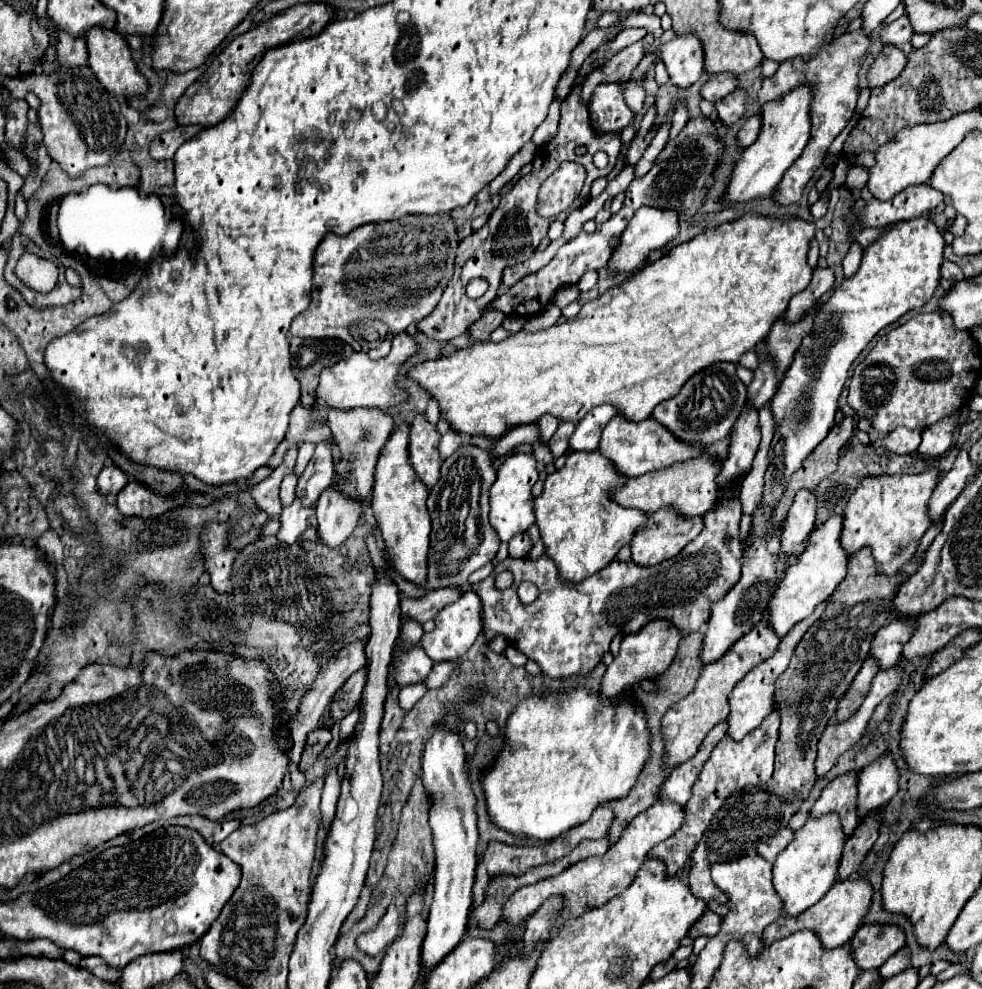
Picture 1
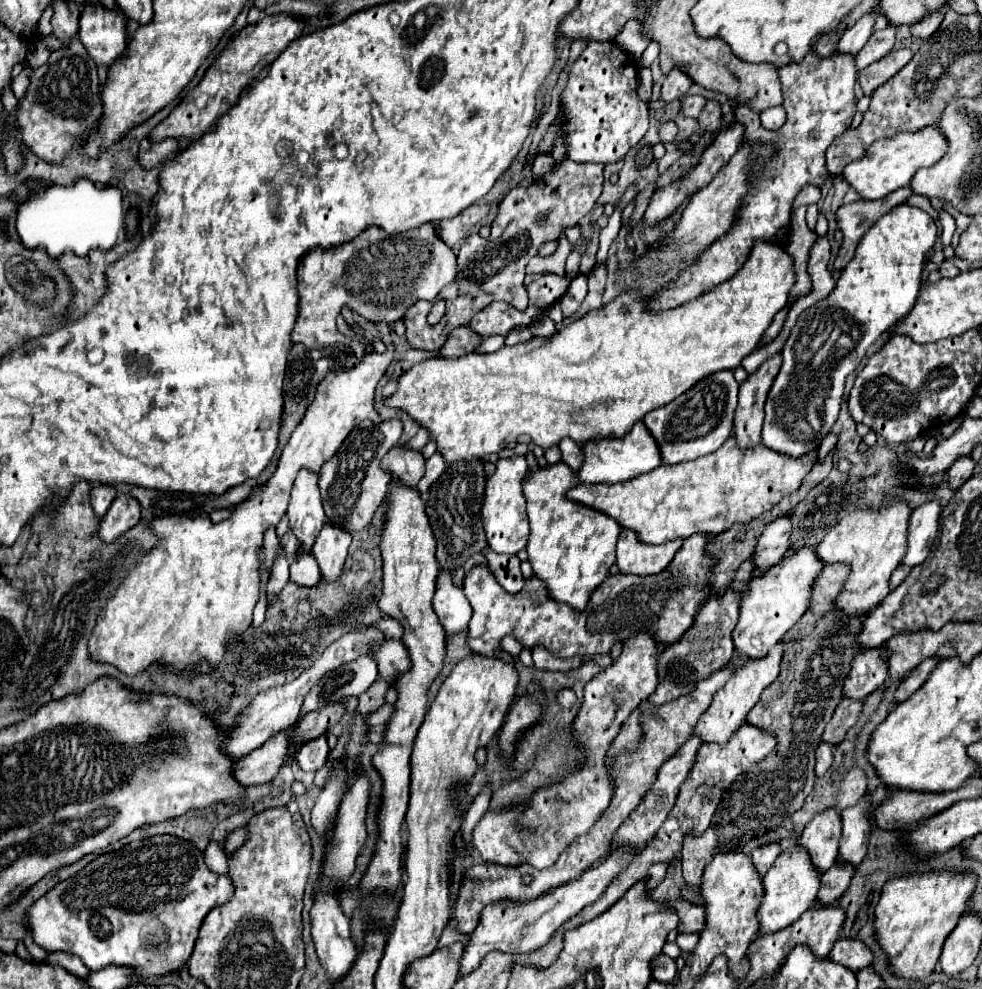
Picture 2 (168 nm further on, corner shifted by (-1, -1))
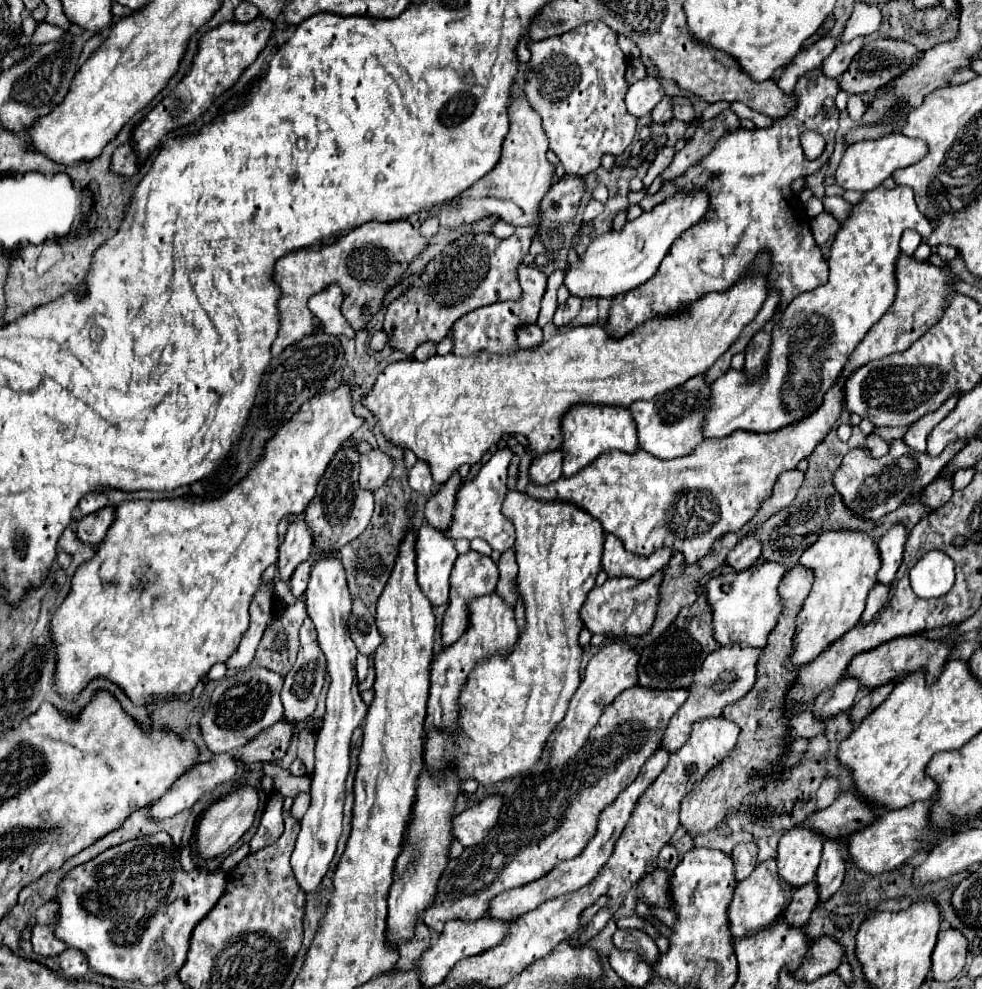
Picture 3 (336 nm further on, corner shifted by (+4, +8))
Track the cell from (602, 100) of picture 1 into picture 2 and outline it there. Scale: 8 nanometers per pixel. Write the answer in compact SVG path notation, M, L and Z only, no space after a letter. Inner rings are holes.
M590 40L588 46L584 48L584 52L578 56L578 60L570 66L566 88L560 94L562 116L558 116L556 120L550 122L550 126L544 132L532 158L526 156L526 164L534 164L534 158L538 154L552 154L556 140L560 140L560 138L566 146L566 158L570 158L578 164L586 164L586 162L612 164L612 162L622 160L628 154L628 150L634 148L642 140L642 136L648 130L648 122L650 122L648 104L638 98L636 88L638 88L638 68L636 68L634 58L630 58L622 48L618 48L616 42Z

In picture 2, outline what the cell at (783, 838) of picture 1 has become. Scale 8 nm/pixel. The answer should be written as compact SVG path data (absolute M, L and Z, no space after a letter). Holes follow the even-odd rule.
M766 844L766 846L760 846L752 852L752 862L754 862L754 868L758 872L758 876L764 876L768 872L768 868L774 864L776 856L780 854L780 846L778 844Z

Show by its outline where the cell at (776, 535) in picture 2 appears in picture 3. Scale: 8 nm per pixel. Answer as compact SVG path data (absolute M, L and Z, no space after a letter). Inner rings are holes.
M755 533L747 535L743 541L739 541L735 545L735 549L727 555L727 563L735 569L735 571L743 571L749 569L761 555L763 545L759 543L759 537Z

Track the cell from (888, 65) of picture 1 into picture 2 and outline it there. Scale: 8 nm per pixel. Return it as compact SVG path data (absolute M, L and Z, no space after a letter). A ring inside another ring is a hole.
M902 48L902 50L892 50L884 58L872 62L868 68L858 72L858 82L862 86L862 92L870 96L880 84L888 82L900 68L904 68L912 60L912 50Z

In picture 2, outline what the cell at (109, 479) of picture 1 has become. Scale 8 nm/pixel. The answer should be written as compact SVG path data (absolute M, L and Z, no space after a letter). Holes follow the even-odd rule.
M98 484L92 488L90 502L92 502L92 508L94 508L98 518L102 518L106 514L106 510L114 502L114 498L116 498L116 490L114 488L104 488L104 486L98 486Z

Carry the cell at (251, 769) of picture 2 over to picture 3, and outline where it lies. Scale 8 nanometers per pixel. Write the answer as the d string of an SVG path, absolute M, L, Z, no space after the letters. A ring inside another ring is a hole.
M213 755L209 761L195 765L181 779L177 779L167 795L163 795L151 807L153 819L167 819L185 809L191 809L205 793L213 791L217 785L231 781L237 775L239 759L231 755Z

